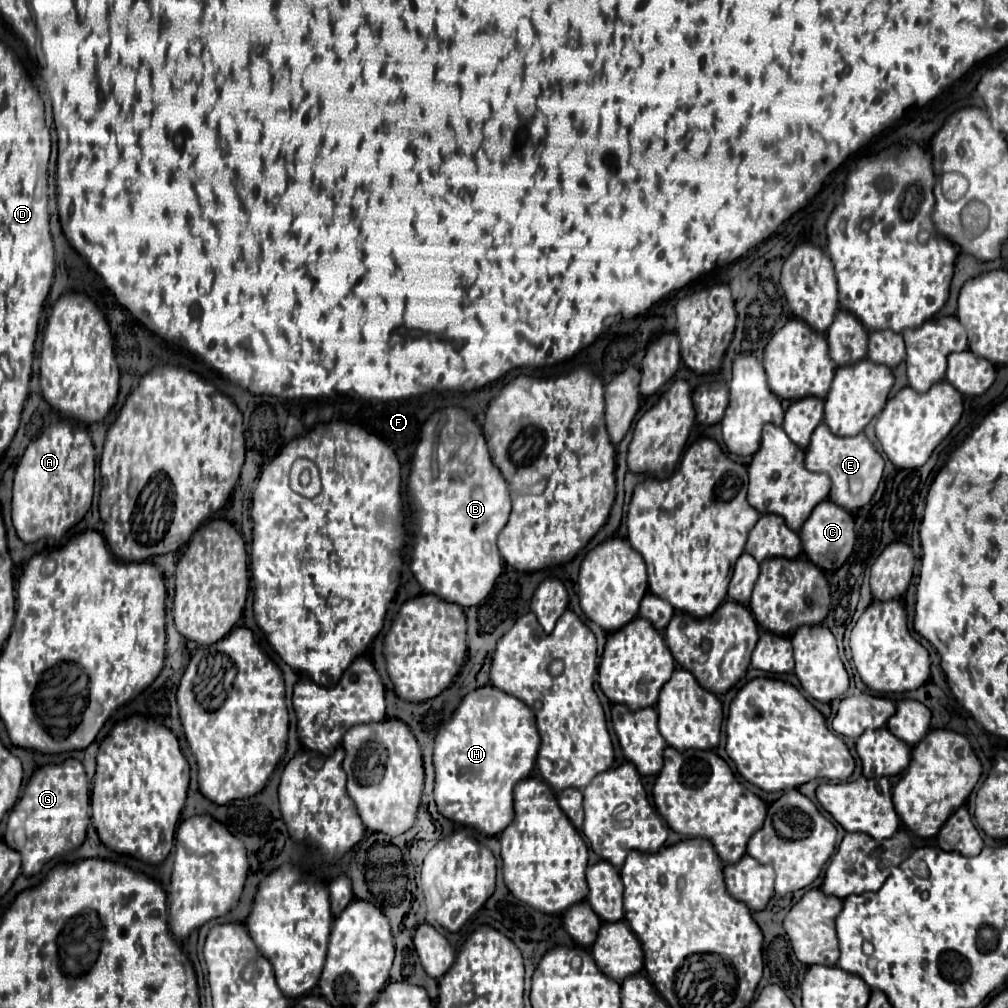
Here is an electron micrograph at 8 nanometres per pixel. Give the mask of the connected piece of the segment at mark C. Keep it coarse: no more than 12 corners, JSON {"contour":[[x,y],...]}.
{"contour":[[823,500],[803,524],[803,552],[837,570],[853,552],[847,510]]}

